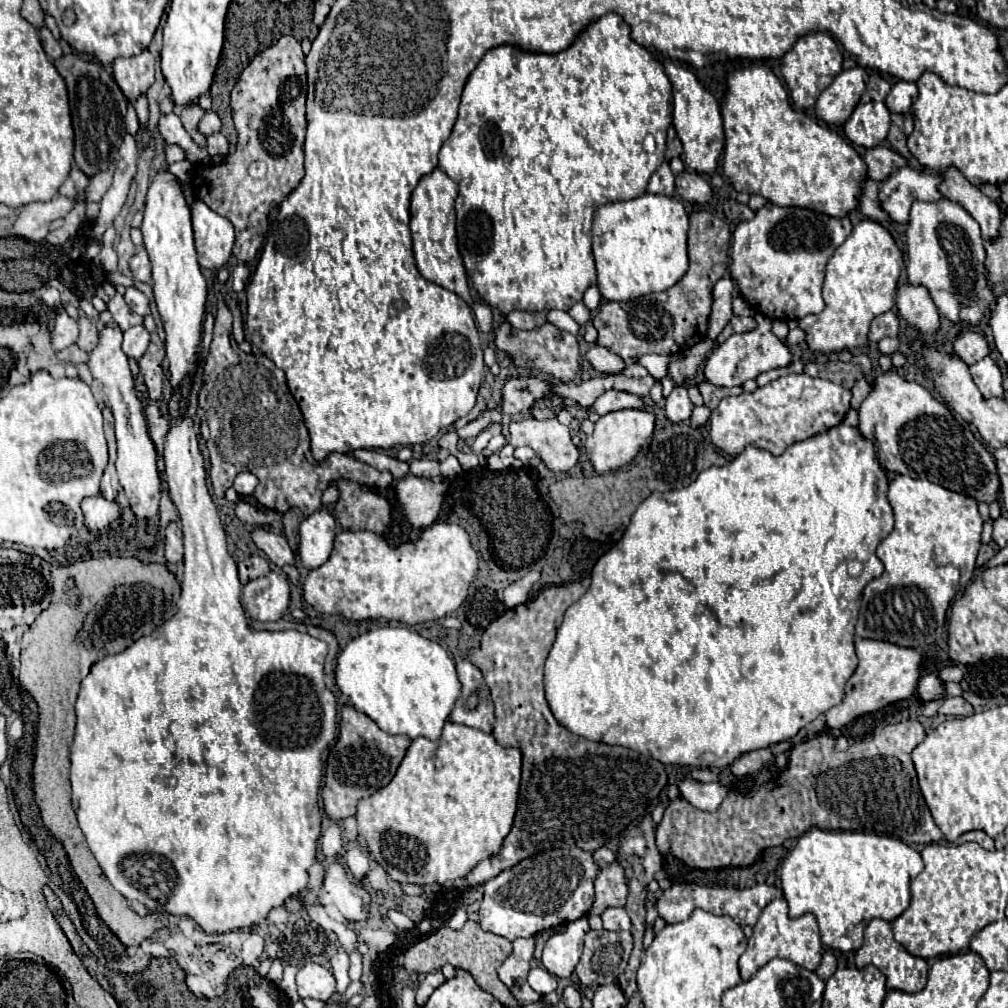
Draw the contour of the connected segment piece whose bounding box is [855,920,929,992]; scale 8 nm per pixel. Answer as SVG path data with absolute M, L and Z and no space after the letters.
M871 920L867 924L863 944L855 952L855 964L857 964L857 968L869 966L869 964L877 966L887 976L887 988L889 990L903 990L903 992L923 990L925 982L927 982L927 970L929 970L929 964L923 958L909 954L905 950L905 946L893 938L893 930L887 920Z

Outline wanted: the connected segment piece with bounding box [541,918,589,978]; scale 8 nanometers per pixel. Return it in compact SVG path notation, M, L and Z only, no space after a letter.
M579 918L567 924L567 932L553 934L543 948L543 966L559 978L569 978L581 958L581 940L587 930L587 918Z

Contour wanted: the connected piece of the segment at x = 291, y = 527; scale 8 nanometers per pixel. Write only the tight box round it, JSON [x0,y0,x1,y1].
[283,508,303,552]

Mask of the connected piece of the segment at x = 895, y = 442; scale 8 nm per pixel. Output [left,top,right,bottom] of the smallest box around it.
[859,370,999,504]

